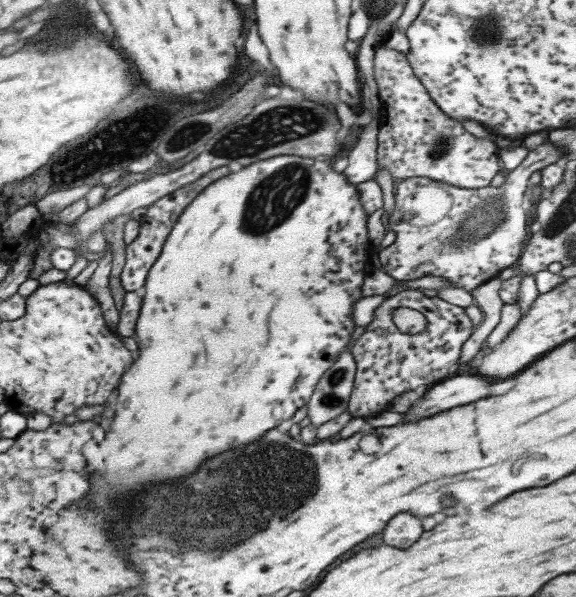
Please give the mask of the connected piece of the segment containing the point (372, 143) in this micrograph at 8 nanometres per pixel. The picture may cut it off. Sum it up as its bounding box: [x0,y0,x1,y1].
[343,120,379,185]

